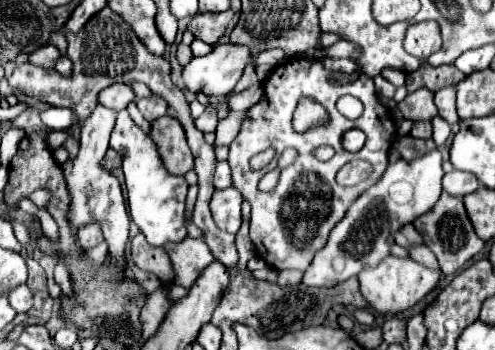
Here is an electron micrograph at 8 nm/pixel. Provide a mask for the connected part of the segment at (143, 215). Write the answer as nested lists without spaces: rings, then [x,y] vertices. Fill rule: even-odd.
[[[120,110],[116,116],[116,124],[110,136],[110,148],[118,148],[124,152],[122,170],[126,174],[126,188],[128,188],[128,208],[130,218],[140,222],[140,230],[152,246],[164,246],[166,242],[180,242],[186,238],[184,228],[184,202],[188,184],[184,178],[168,174],[164,168],[156,146],[152,146],[146,132],[142,132],[126,110]]]

